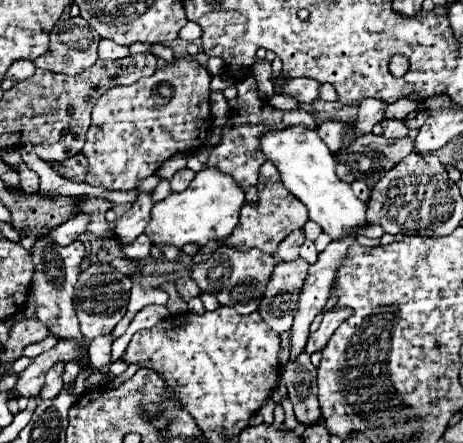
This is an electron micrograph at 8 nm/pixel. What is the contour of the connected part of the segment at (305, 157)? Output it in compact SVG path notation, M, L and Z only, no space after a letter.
M290 126L290 128L276 128L268 130L260 136L260 150L270 160L282 178L284 188L294 194L310 214L310 220L322 226L330 238L340 238L342 234L356 234L360 226L366 226L366 204L360 202L352 188L338 180L336 176L336 160L330 156L328 146L316 134L316 130L306 126Z

